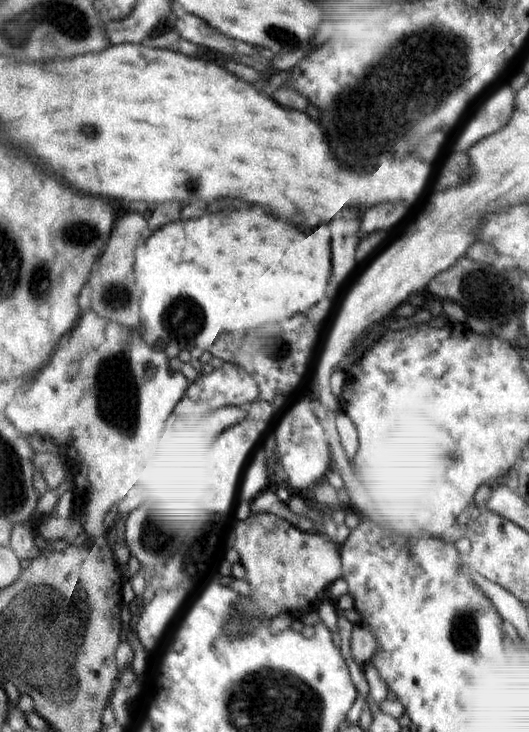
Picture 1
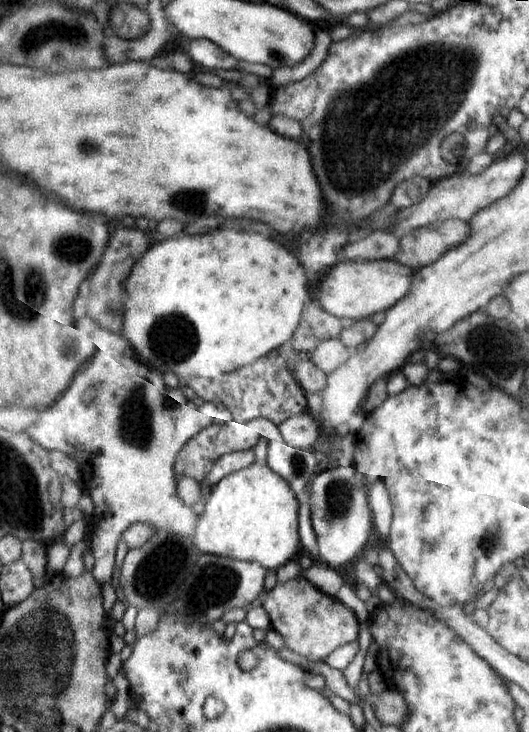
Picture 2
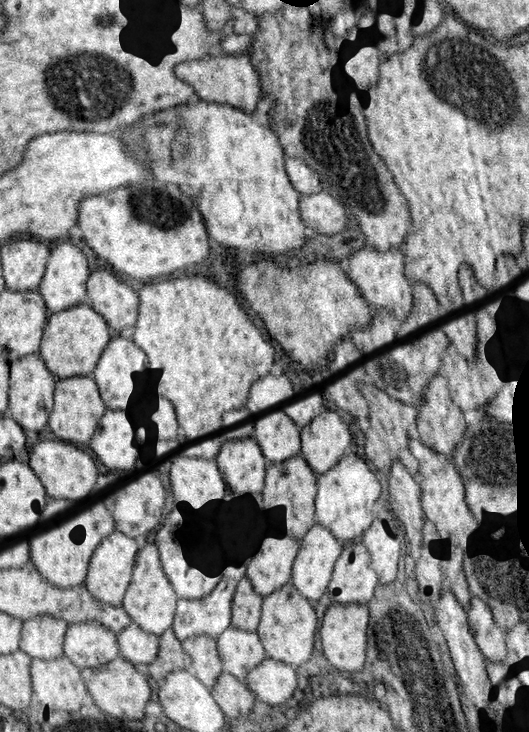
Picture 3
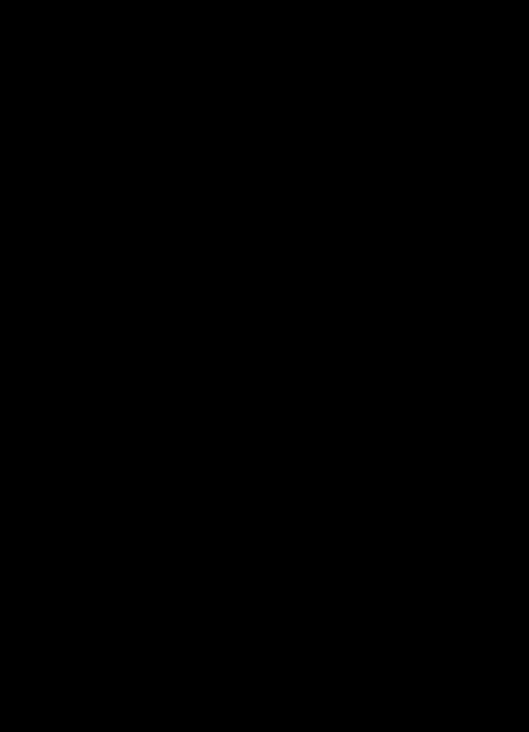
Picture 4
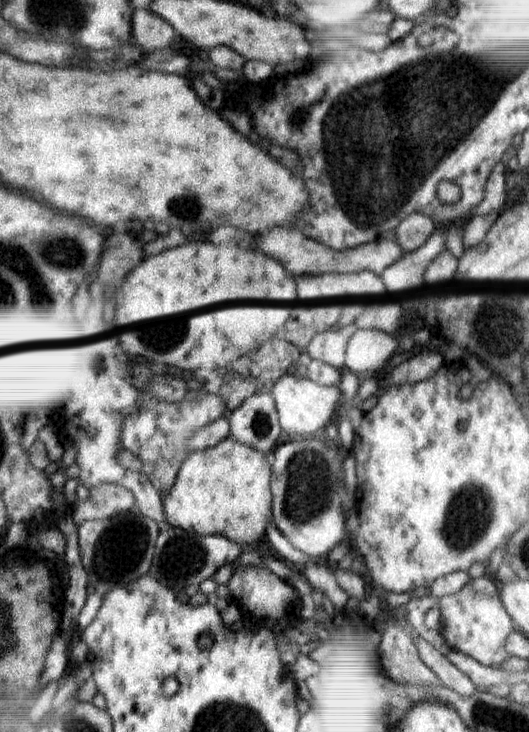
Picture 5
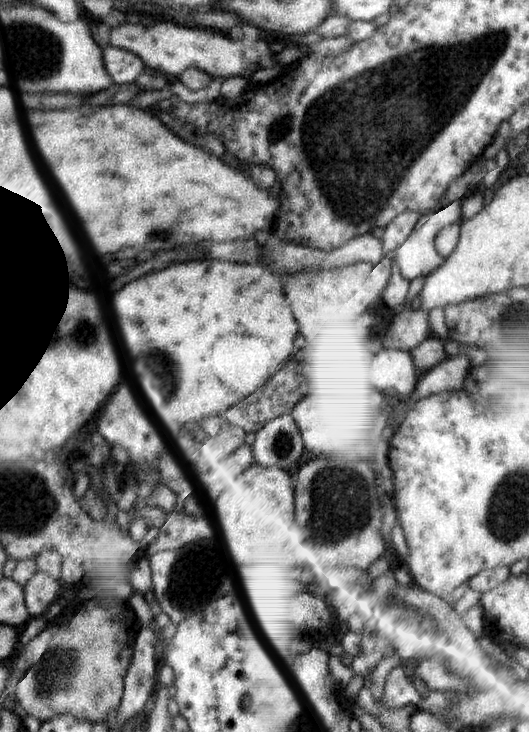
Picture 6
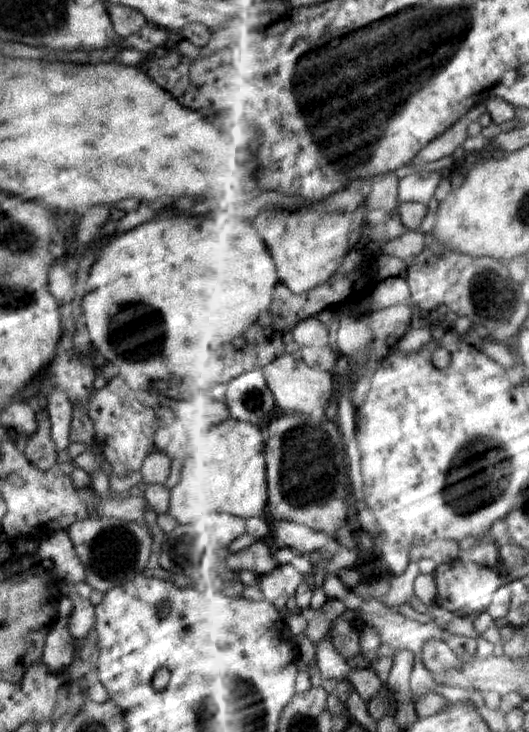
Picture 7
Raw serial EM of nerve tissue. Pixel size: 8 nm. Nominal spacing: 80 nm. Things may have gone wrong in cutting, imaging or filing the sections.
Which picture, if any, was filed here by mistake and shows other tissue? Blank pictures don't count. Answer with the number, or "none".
3

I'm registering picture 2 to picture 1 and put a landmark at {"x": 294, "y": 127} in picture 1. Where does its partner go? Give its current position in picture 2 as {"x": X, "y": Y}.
{"x": 292, "y": 147}

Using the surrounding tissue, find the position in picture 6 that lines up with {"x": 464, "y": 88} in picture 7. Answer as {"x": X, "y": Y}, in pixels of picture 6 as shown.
{"x": 480, "y": 129}

